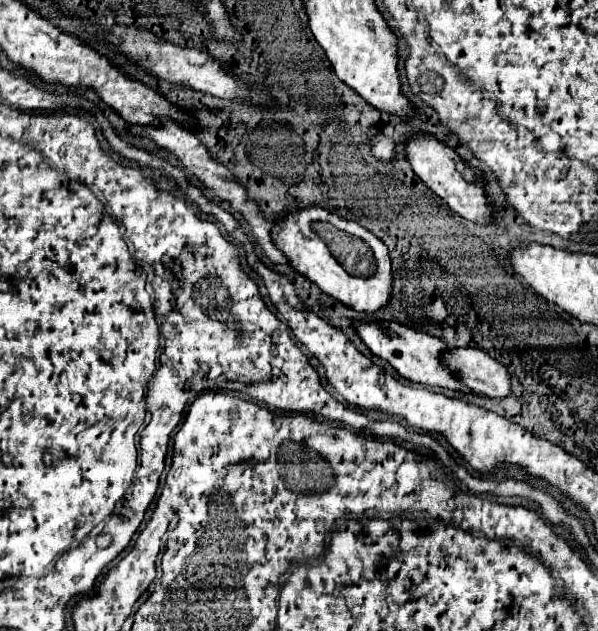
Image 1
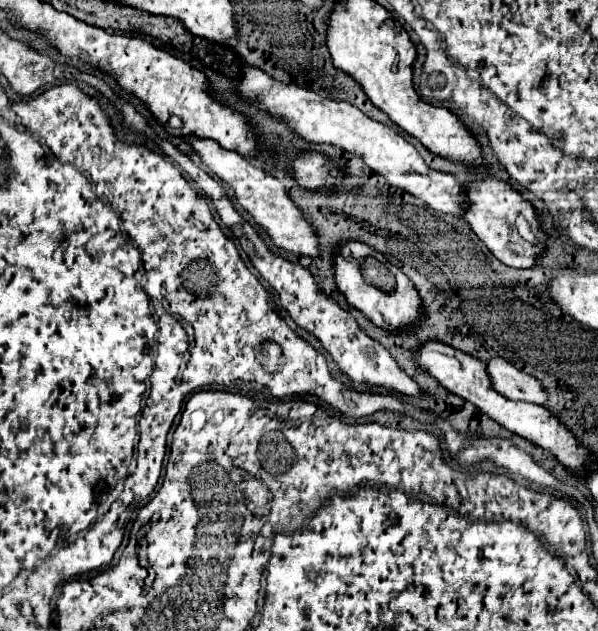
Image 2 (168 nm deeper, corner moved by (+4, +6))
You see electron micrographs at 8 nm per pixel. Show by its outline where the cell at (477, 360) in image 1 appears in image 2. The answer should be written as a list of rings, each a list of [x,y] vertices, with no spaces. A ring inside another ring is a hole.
[[[492,358],[488,360],[486,370],[492,380],[492,388],[498,394],[510,400],[522,400],[522,402],[534,402],[534,404],[546,402],[546,392],[542,390],[540,382],[534,376],[528,376],[526,372],[518,370],[508,360]]]

